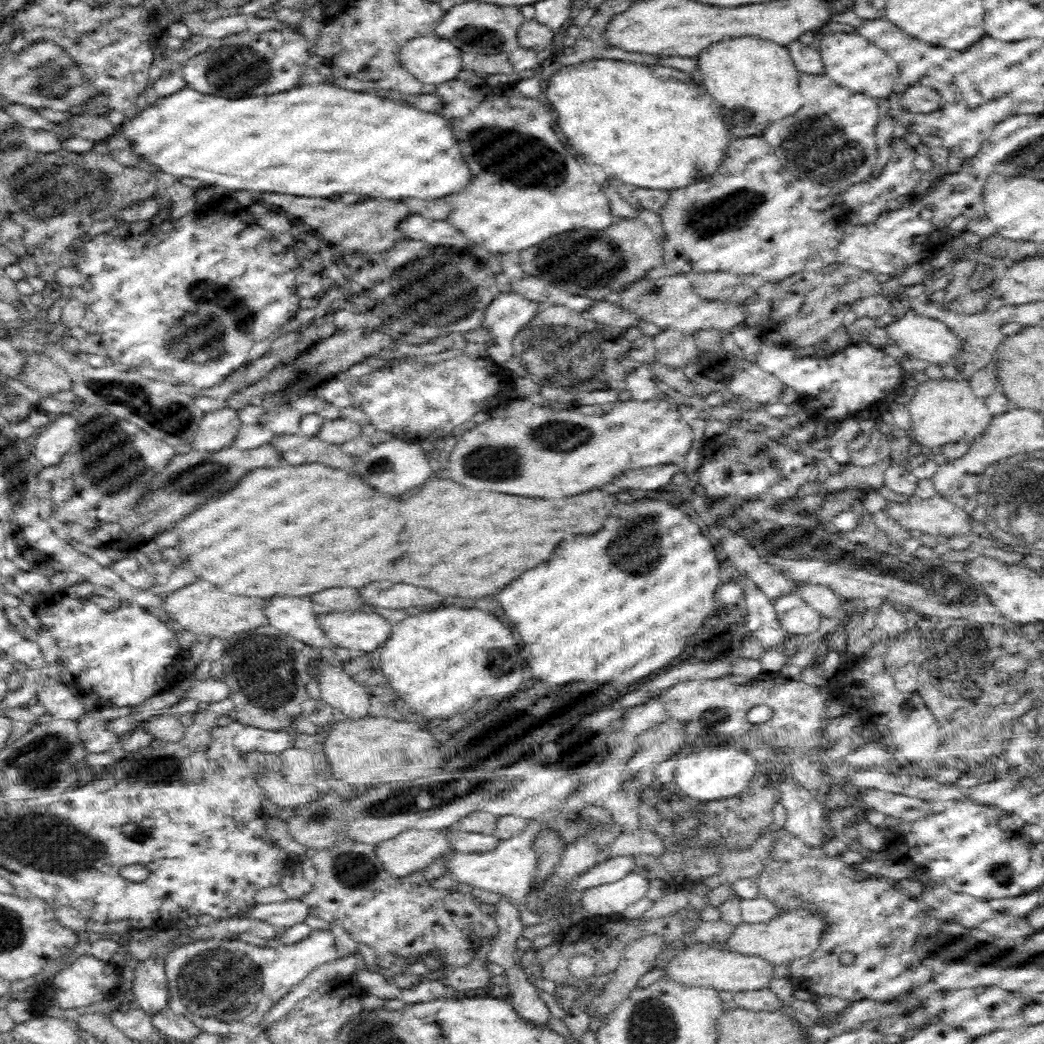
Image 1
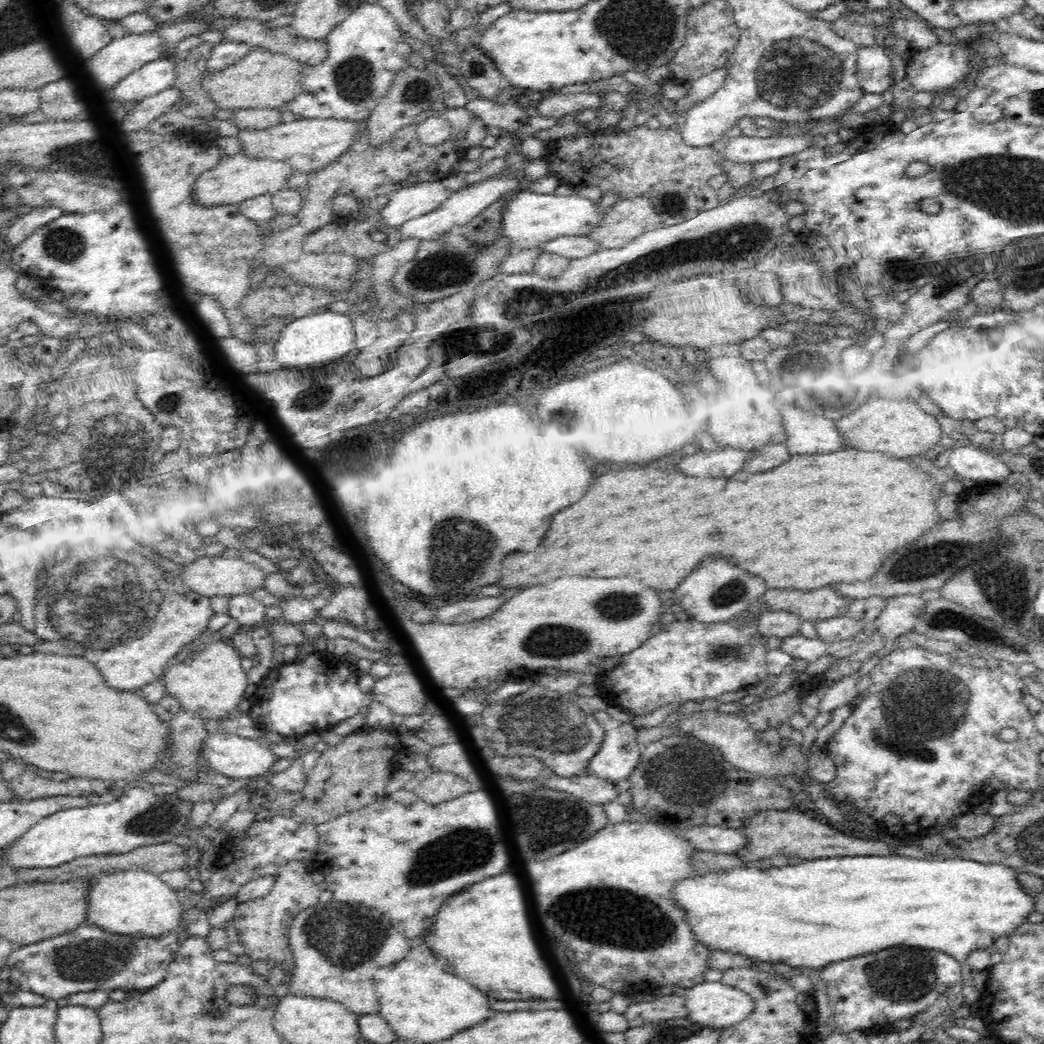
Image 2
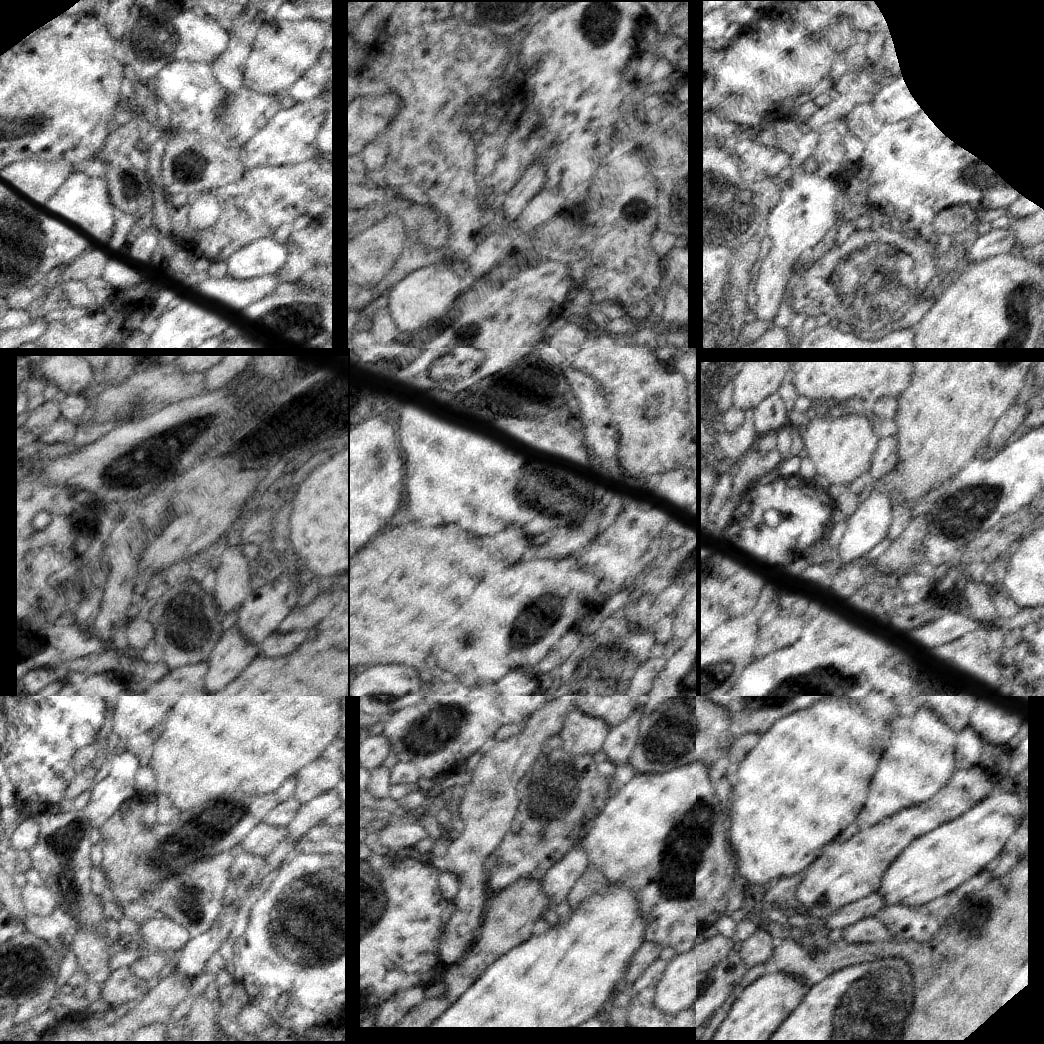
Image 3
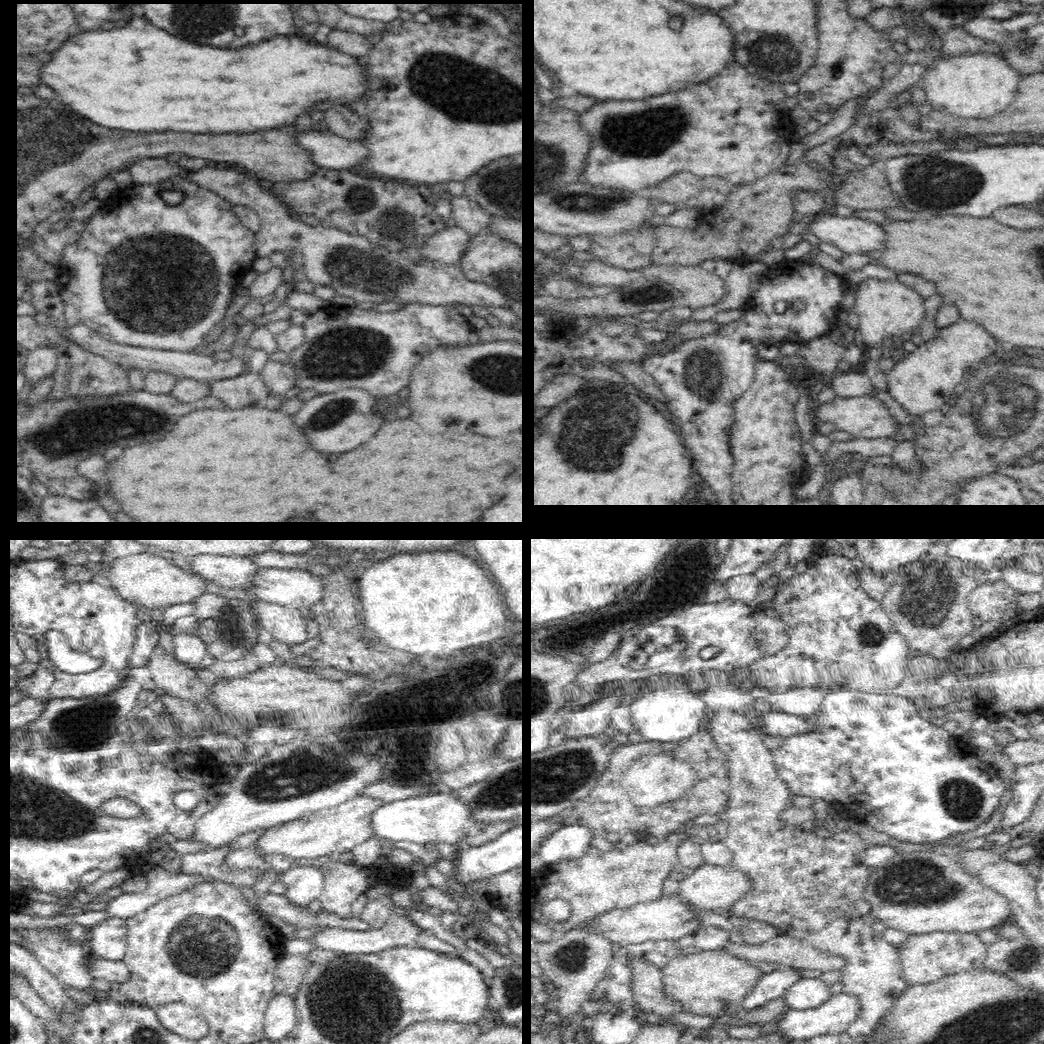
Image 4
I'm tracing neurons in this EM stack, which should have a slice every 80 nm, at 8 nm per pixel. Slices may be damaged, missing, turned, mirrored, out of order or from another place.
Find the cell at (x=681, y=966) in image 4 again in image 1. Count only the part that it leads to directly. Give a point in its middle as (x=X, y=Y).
(x=744, y=1037)

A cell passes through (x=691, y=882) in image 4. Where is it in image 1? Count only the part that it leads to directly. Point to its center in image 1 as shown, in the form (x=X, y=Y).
(x=789, y=937)

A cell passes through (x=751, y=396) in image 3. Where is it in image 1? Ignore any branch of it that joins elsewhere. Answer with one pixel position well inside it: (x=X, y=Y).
(x=937, y=516)

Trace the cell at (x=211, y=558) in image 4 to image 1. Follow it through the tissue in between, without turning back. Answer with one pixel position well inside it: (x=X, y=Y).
(x=294, y=616)

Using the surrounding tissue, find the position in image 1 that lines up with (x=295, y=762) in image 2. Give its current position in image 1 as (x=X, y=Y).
(x=856, y=324)

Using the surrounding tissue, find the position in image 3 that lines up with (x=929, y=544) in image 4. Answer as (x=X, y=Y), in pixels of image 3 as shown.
(x=751, y=245)

